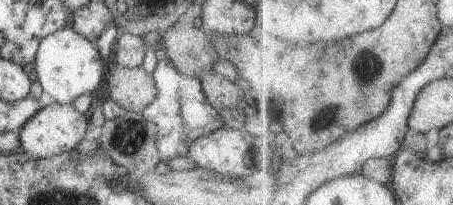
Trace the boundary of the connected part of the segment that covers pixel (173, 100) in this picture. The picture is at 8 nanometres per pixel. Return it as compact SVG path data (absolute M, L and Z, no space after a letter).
M168 57L157 61L151 75L156 84L157 96L140 113L157 125L157 150L161 160L168 164L176 156L188 156L192 143L199 137L223 127L224 120L203 96L199 79L177 71Z

